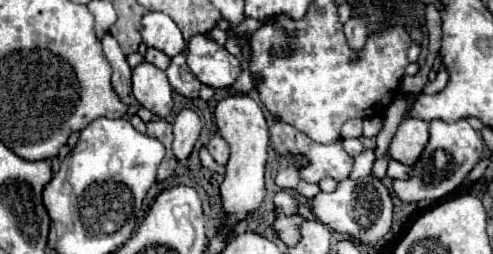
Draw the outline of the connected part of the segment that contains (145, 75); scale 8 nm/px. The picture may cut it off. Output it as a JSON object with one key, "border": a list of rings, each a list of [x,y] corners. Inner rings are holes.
{"border":[[[146,60],[132,68],[132,92],[152,114],[166,118],[172,112],[172,88],[166,72]]]}

